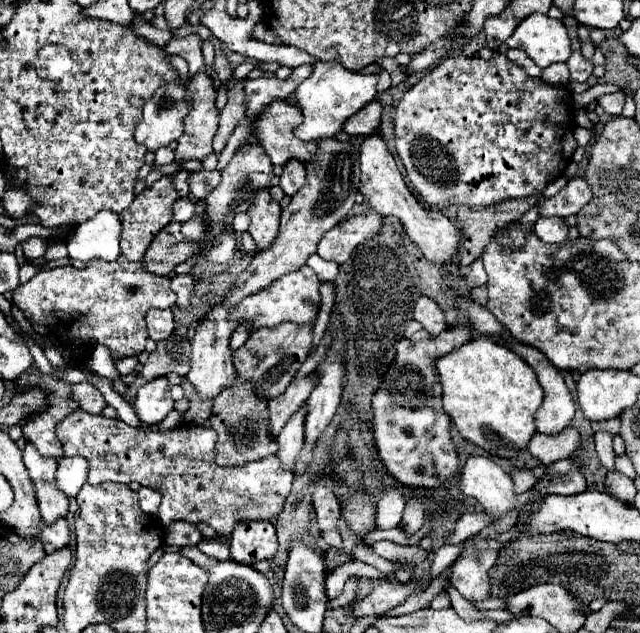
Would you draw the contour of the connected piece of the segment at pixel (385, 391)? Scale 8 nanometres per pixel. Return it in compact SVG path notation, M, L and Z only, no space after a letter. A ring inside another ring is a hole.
M451 326L443 330L439 336L431 336L425 330L419 330L411 338L403 338L397 344L395 364L391 366L391 372L383 378L383 384L379 386L379 392L375 392L375 398L373 398L373 414L375 414L373 434L375 434L379 458L383 460L389 474L401 484L431 488L451 480L457 474L459 460L457 460L457 452L453 448L453 440L449 432L451 418L441 408L441 384L435 372L435 360L451 352L453 348L465 344L469 338L471 338L471 328Z

